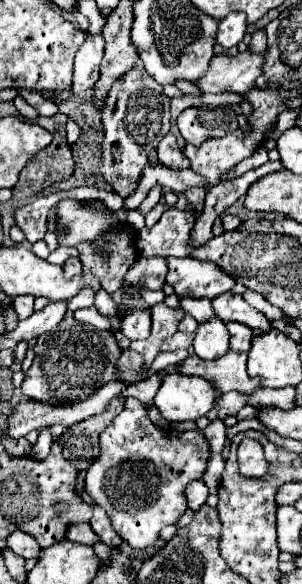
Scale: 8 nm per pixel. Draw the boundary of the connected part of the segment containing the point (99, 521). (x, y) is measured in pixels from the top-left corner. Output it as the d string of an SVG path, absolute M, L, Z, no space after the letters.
M94 505L94 515L92 515L92 521L90 521L92 529L100 535L102 543L110 545L110 547L120 547L122 539L120 535L114 531L112 523L110 523L110 517L104 513L104 509L100 509L98 505Z

